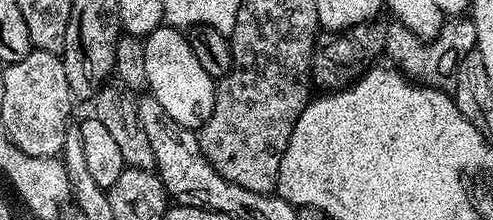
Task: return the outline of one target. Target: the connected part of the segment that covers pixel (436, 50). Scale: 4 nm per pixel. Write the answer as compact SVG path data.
M449 17L438 32L438 36L431 40L414 36L410 28L395 20L389 21L387 27L384 54L391 65L395 66L405 78L419 85L445 92L455 91L458 64L462 64L465 56L476 49L476 25L472 23L471 17Z

